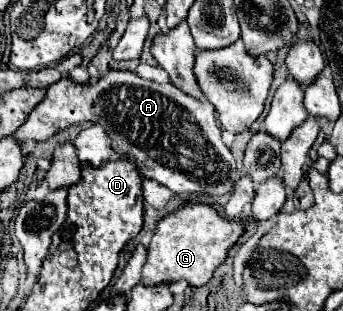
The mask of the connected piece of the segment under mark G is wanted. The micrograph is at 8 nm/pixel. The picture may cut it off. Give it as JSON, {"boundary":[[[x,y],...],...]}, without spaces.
{"boundary":[[[208,204],[184,206],[158,222],[158,228],[148,246],[148,260],[142,270],[142,284],[158,286],[186,280],[190,286],[204,286],[210,282],[214,270],[224,262],[228,248],[236,244],[242,234],[242,224],[226,220]]]}

